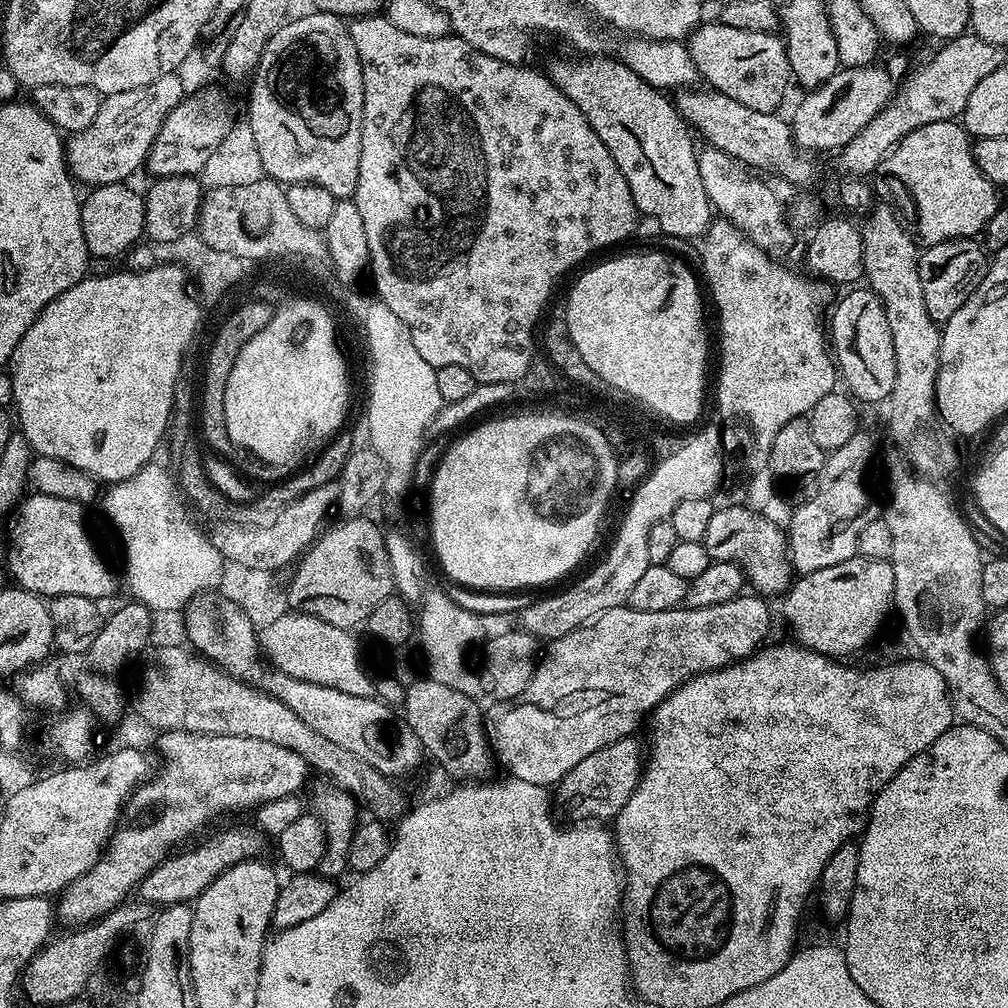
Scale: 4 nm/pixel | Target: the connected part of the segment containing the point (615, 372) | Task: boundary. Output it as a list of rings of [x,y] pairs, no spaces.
[[[632,252],[629,256],[616,256],[613,260],[604,260],[601,264],[596,264],[593,268],[588,268],[576,281],[572,284],[572,289],[568,292],[568,305],[564,308],[564,320],[568,323],[566,335],[571,340],[573,346],[578,350],[578,354],[582,354],[582,359],[586,361],[586,366],[590,366],[590,370],[594,370],[594,374],[598,374],[598,378],[605,384],[609,384],[612,388],[617,388],[620,392],[625,392],[633,401],[648,400],[648,404],[656,404],[656,408],[660,408],[660,412],[668,412],[668,416],[673,416],[675,420],[691,420],[695,425],[701,419],[700,411],[704,408],[704,371],[708,368],[708,332],[704,329],[704,308],[700,305],[700,288],[702,292],[702,284],[696,281],[696,276],[683,264],[680,260],[675,260],[672,256],[667,256],[664,252]]]

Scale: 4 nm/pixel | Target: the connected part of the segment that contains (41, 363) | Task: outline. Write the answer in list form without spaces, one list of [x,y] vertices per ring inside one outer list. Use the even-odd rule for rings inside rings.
[[[160,262],[154,268],[145,268],[143,272],[123,271],[112,272],[109,276],[85,275],[83,280],[70,286],[70,290],[58,294],[58,298],[54,298],[40,311],[30,330],[22,334],[18,346],[12,351],[10,361],[10,375],[14,386],[14,416],[18,421],[19,431],[24,433],[33,453],[58,458],[64,464],[90,474],[97,482],[108,480],[109,485],[138,474],[138,470],[142,470],[142,466],[146,466],[155,457],[152,455],[155,454],[156,447],[159,444],[161,447],[172,415],[174,386],[178,382],[179,368],[185,352],[189,351],[191,344],[188,343],[196,336],[196,327],[200,324],[200,308],[202,309],[201,301],[188,293],[190,276],[179,264]]]

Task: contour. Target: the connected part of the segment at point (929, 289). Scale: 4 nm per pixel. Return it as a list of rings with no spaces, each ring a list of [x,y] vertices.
[[[979,239],[947,240],[941,244],[929,244],[919,253],[920,281],[922,294],[926,298],[926,310],[930,310],[930,318],[937,322],[949,320],[954,310],[960,309],[974,294],[974,290],[982,282],[988,272],[989,253]]]

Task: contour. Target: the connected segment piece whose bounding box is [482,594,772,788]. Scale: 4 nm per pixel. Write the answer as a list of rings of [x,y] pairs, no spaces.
[[[741,594],[734,597],[730,602],[718,602],[714,606],[702,606],[701,608],[686,608],[683,606],[671,608],[670,610],[634,610],[627,606],[611,608],[596,617],[595,620],[583,624],[572,632],[567,632],[564,636],[558,637],[557,640],[551,641],[545,647],[548,648],[545,652],[543,649],[526,690],[522,690],[522,694],[518,694],[509,700],[497,700],[489,703],[489,708],[486,708],[483,713],[484,733],[499,767],[501,764],[508,771],[505,773],[513,780],[534,782],[534,786],[542,786],[543,788],[559,785],[560,780],[566,774],[570,774],[570,770],[574,770],[574,766],[578,766],[578,762],[582,762],[582,758],[594,754],[594,750],[602,750],[606,746],[610,746],[610,742],[618,742],[622,738],[633,735],[637,731],[635,728],[639,726],[640,719],[643,716],[645,719],[652,709],[657,708],[675,688],[685,684],[693,676],[700,676],[704,672],[713,672],[726,667],[728,664],[734,664],[737,660],[748,659],[767,641],[764,639],[767,638],[768,627],[772,624],[772,612],[768,609],[769,601],[760,594],[748,595]]]

